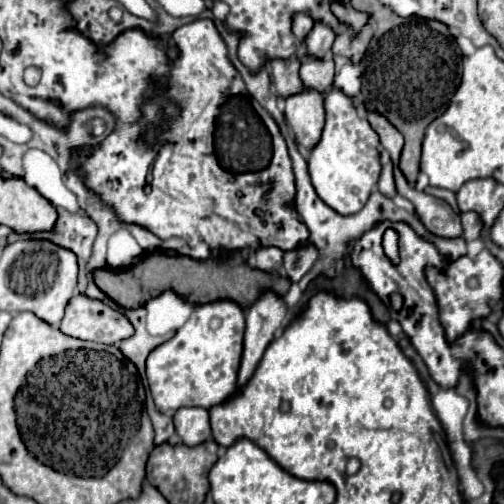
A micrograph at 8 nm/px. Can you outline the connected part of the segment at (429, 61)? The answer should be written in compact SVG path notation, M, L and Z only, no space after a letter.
M409 19L383 33L365 53L363 87L367 109L381 113L405 137L401 171L409 185L415 185L421 161L421 143L427 125L449 107L453 91L461 83L461 51L449 27L439 21Z

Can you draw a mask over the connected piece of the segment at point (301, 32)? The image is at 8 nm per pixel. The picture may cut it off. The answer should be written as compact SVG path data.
M303 13L295 15L295 19L293 19L293 33L295 33L295 37L299 41L305 41L305 37L309 35L309 31L313 29L313 23L315 21L309 15L303 15Z

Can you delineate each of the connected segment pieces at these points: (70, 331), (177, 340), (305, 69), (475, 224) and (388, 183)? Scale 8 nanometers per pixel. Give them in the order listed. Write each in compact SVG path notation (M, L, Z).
M79 293L65 307L61 331L77 339L115 345L133 335L133 325L103 301Z
M219 299L213 303L193 305L191 319L173 335L173 339L161 343L149 353L147 359L147 381L157 411L173 413L179 407L213 407L227 401L237 391L237 373L243 355L243 333L245 333L245 311L237 301Z
M305 57L301 61L301 79L303 79L305 89L319 91L325 97L327 89L333 85L333 77L335 77L333 59Z
M475 211L461 213L461 223L463 223L463 239L465 241L473 241L473 239L477 239L481 235L483 221Z
M383 153L381 165L383 165L383 173L381 173L381 179L379 179L379 185L377 187L379 187L379 191L385 197L393 199L397 195L397 191L395 191L395 183L393 183L393 165L391 165L391 159L389 159L387 153Z

